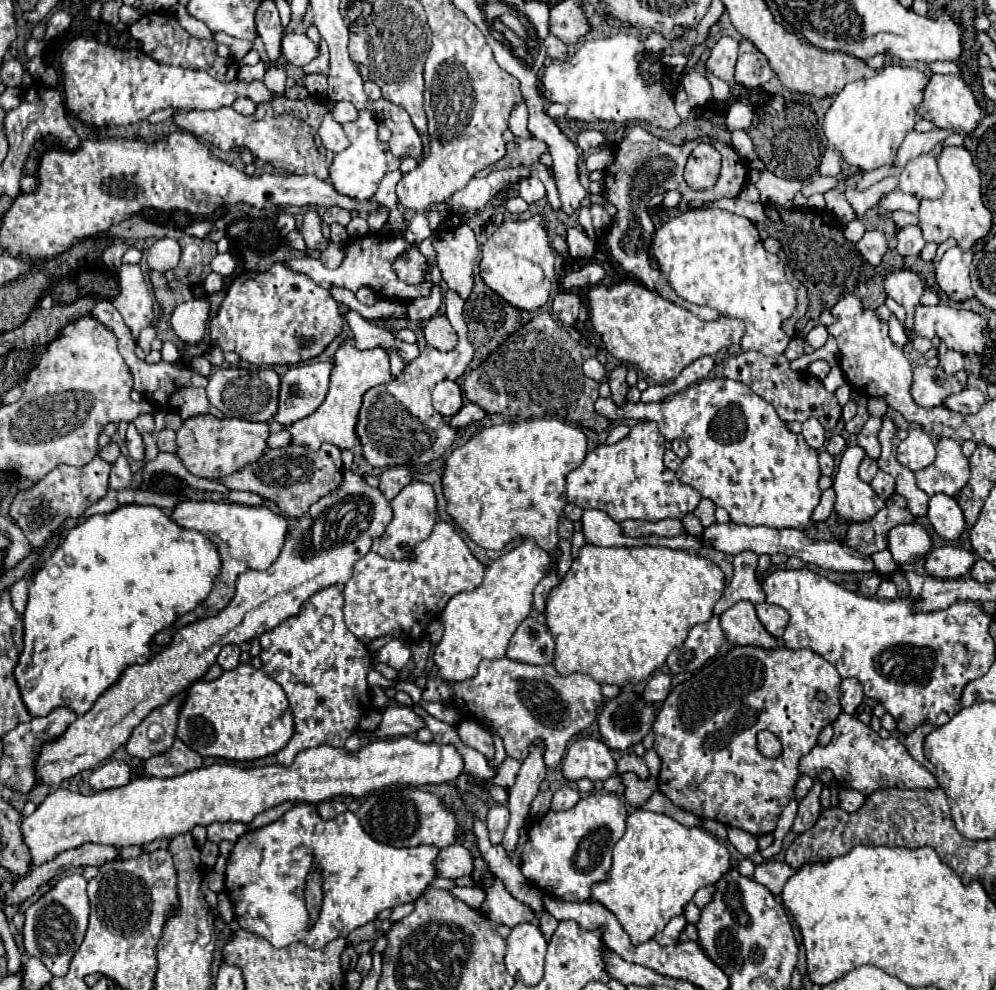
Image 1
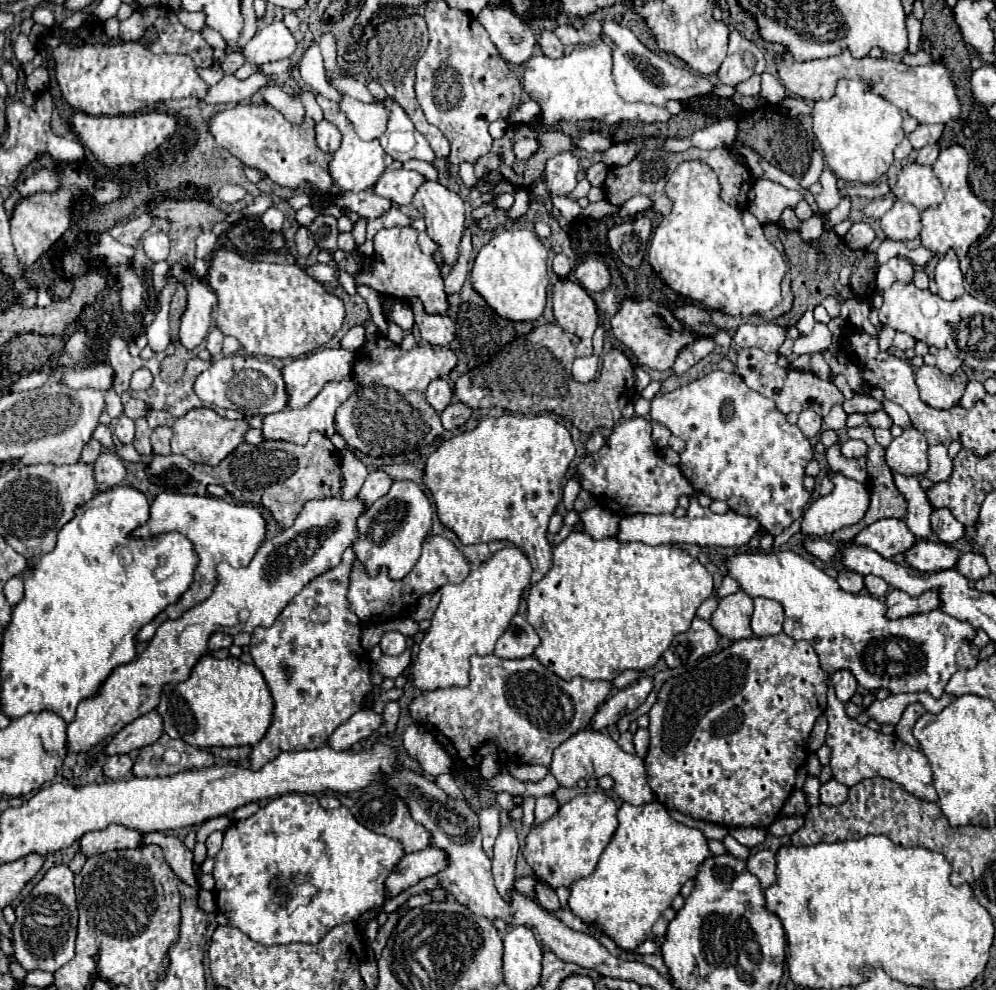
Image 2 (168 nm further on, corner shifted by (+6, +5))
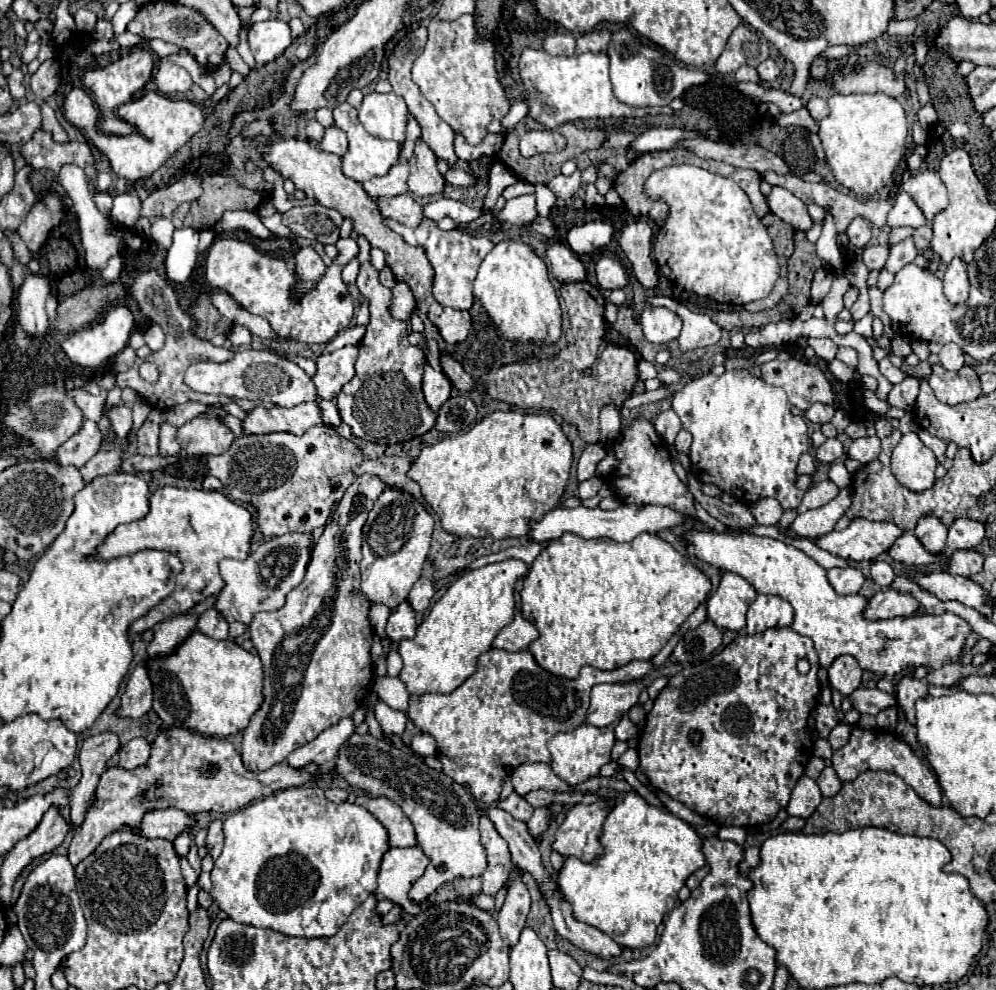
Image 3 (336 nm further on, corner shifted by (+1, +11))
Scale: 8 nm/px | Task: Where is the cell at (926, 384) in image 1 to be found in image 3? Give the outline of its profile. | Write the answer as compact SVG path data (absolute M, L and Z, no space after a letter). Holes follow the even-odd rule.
M941 364L933 366L933 374L929 376L929 386L933 388L935 396L945 404L961 404L979 398L979 376L969 368L969 378L965 372L951 372L945 370Z

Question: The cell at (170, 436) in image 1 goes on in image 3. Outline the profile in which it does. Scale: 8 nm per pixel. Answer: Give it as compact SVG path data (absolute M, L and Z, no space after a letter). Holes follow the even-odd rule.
M167 422L161 424L159 456L175 456L175 454L181 450L181 446L179 446L175 434L177 434L177 428L175 428L175 426L171 426L171 424L167 424Z

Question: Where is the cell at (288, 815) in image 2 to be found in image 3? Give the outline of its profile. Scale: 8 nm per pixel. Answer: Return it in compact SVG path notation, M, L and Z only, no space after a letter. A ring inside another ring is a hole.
M299 786L279 790L267 798L255 800L245 808L229 814L223 822L225 846L211 870L211 896L219 908L233 920L271 928L287 936L321 938L337 934L351 912L377 890L377 872L381 856L387 852L387 832L383 824L357 804L333 804L323 796L319 786ZM301 908L313 908L309 924L301 926Z

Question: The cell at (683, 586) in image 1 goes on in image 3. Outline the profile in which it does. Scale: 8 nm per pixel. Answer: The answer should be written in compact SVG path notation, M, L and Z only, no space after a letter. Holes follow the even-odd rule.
M563 534L559 540L551 542L547 548L541 550L541 554L535 558L535 562L531 564L531 568L529 568L527 576L525 576L523 590L519 592L523 618L531 620L533 624L537 622L535 628L539 630L539 638L533 640L527 650L533 654L535 662L543 670L547 670L547 672L551 672L555 676L561 676L561 678L569 678L569 680L577 678L581 666L585 666L585 664L589 664L593 668L599 668L599 670L613 670L613 668L629 664L631 660L651 660L667 644L667 640L677 632L677 628L687 620L687 616L693 614L695 608L707 600L709 592L711 592L709 578L701 570L697 570L683 554L679 554L669 542L661 540L657 534L639 534L633 542L625 542L625 544L619 544L619 542L609 540L609 538L585 540L581 536L575 536L575 534Z

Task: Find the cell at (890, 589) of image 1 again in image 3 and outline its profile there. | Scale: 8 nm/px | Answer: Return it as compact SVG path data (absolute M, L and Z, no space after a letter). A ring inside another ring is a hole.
M877 560L871 564L871 578L879 586L889 586L893 582L895 574L893 574L893 568L885 560Z

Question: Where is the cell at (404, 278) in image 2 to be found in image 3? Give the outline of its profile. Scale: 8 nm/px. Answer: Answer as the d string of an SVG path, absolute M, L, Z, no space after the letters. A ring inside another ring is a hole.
M427 218L417 228L403 226L395 220L385 220L385 224L389 224L389 228L393 228L393 232L401 234L407 244L425 248L425 252L429 256L429 262L435 270L435 280L433 280L435 300L441 306L449 306L449 308L455 308L455 310L469 310L471 304L473 304L473 280L477 276L477 268L495 244L485 236L477 238L477 236L473 236L467 230L461 230L461 228L443 232L443 230L437 228L437 224L433 220L427 220Z

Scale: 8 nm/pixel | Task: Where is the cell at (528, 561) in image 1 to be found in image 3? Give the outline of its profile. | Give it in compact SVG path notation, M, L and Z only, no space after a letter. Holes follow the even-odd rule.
M509 558L505 562L469 570L445 590L419 624L415 638L399 642L399 656L403 658L399 678L409 694L451 694L475 672L479 656L491 648L499 630L513 622L513 588L517 578L527 570L529 566L525 562Z

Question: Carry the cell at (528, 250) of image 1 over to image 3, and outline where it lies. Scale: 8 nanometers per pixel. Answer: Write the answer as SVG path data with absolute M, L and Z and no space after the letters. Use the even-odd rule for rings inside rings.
M513 240L495 244L495 248L485 256L485 260L479 266L479 274L475 278L473 292L505 340L511 340L517 344L527 344L527 342L555 344L561 338L561 308L559 308L555 288L549 282L545 262L533 252L533 248L529 244L513 242Z

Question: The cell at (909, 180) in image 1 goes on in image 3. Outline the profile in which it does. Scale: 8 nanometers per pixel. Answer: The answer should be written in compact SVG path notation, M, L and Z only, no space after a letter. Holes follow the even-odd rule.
M921 170L919 174L905 180L901 188L915 200L929 224L933 222L935 214L947 208L947 188L933 170Z

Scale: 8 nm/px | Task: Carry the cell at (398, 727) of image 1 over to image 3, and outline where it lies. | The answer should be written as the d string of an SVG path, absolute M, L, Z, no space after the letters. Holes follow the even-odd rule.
M351 718L341 720L339 724L335 724L333 728L327 728L325 732L321 732L313 742L293 750L287 756L287 764L291 768L305 768L307 764L317 764L317 766L325 766L329 762L333 762L337 758L337 750L339 746L355 732L355 726L351 722Z

